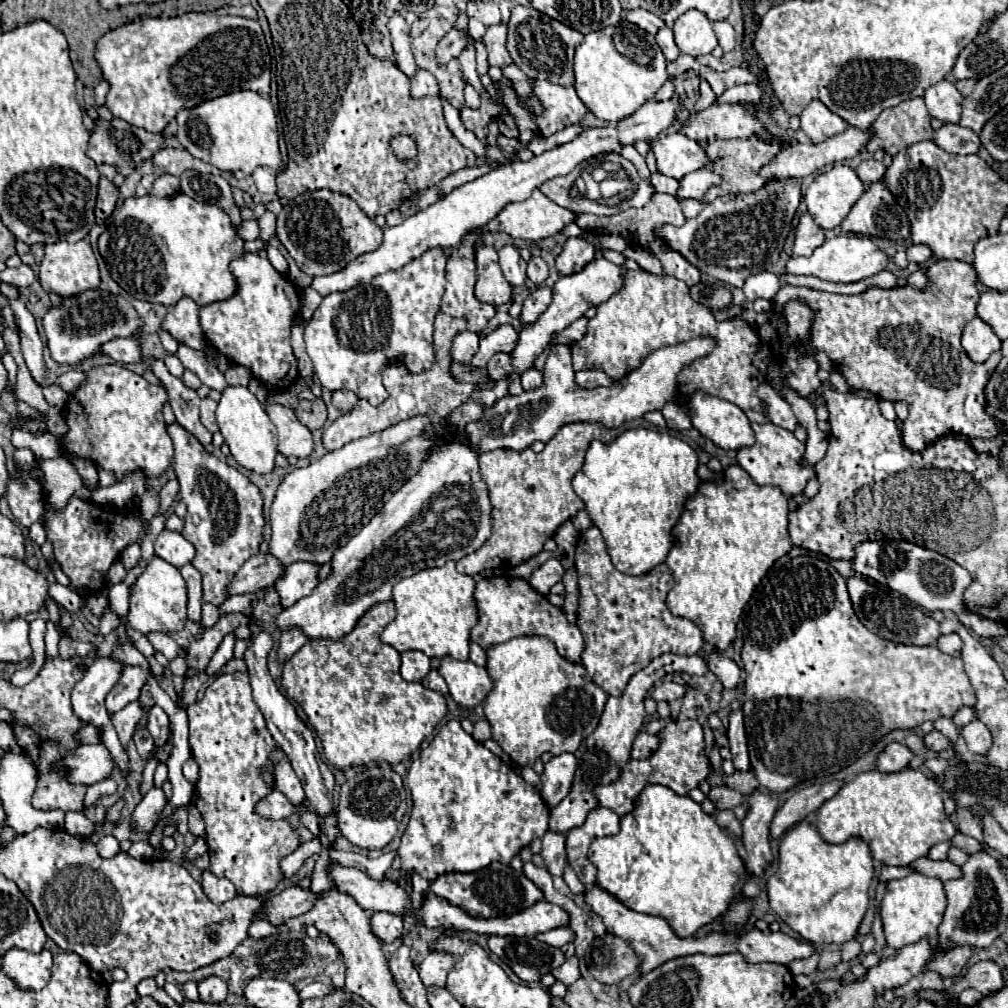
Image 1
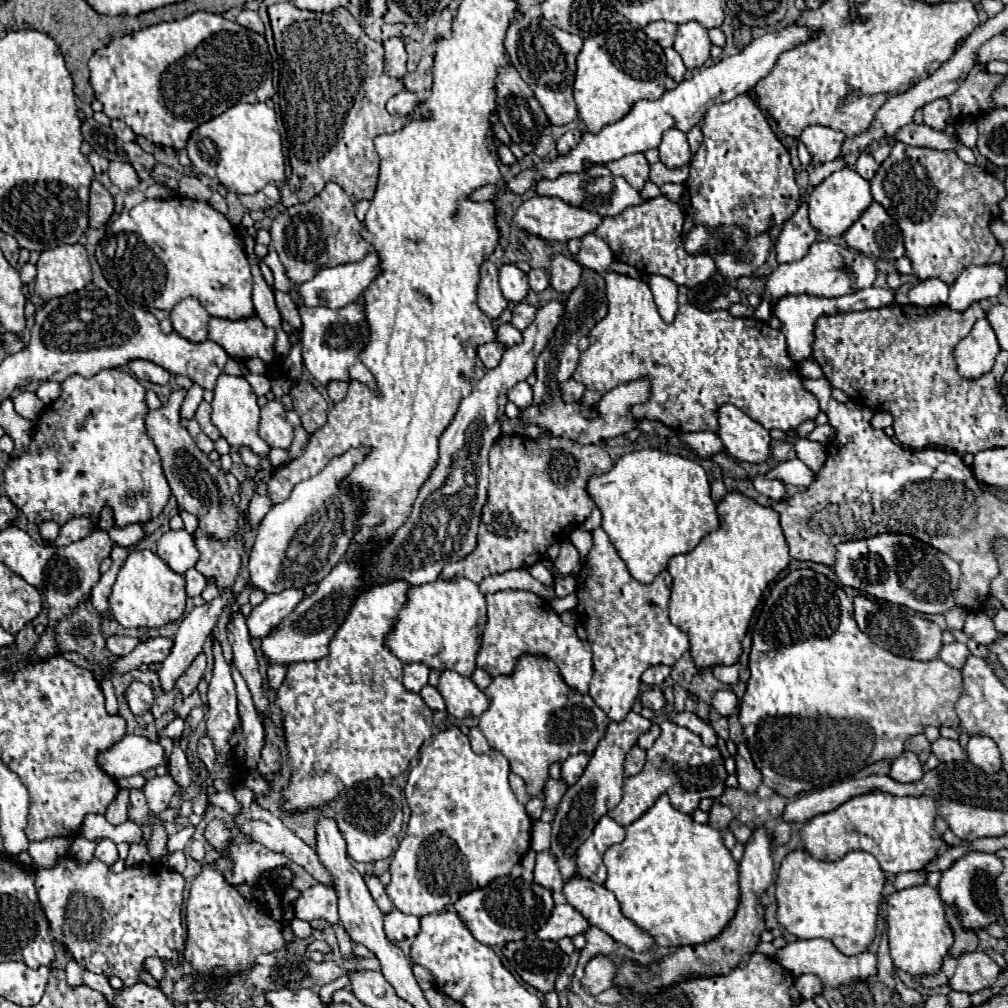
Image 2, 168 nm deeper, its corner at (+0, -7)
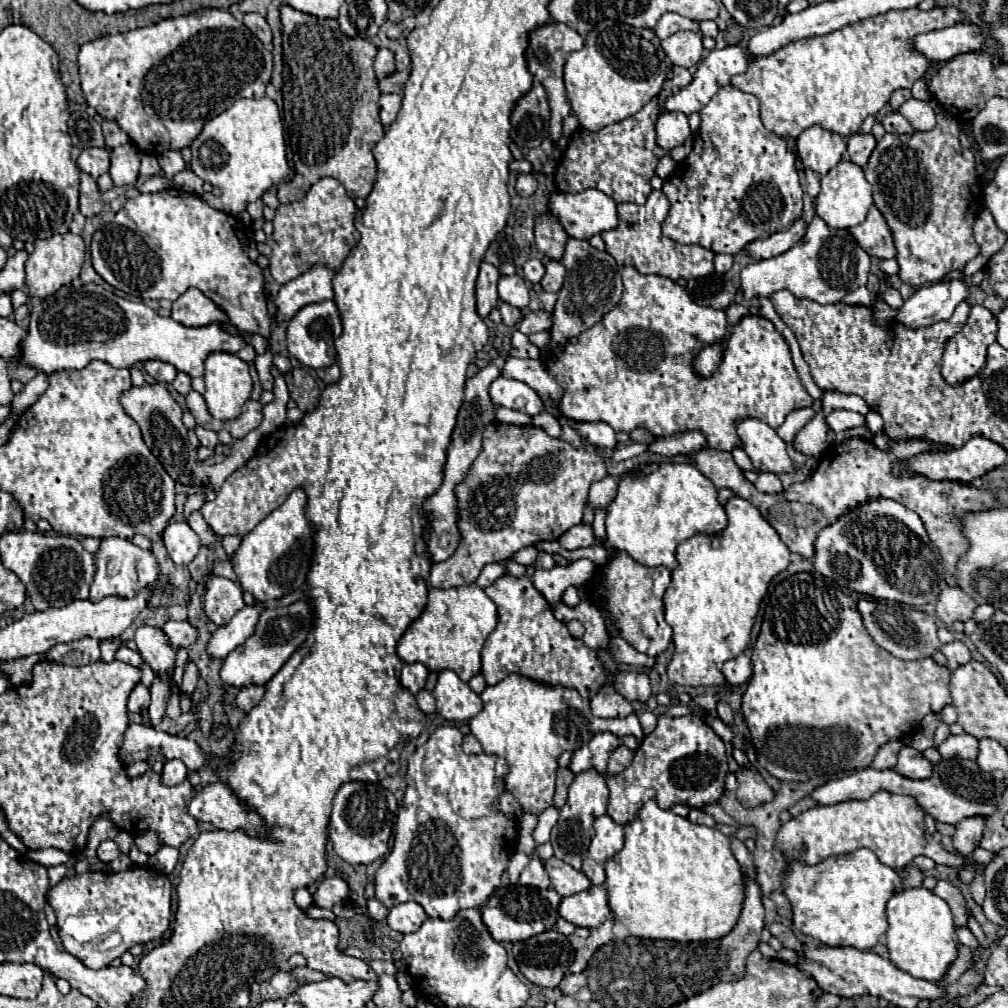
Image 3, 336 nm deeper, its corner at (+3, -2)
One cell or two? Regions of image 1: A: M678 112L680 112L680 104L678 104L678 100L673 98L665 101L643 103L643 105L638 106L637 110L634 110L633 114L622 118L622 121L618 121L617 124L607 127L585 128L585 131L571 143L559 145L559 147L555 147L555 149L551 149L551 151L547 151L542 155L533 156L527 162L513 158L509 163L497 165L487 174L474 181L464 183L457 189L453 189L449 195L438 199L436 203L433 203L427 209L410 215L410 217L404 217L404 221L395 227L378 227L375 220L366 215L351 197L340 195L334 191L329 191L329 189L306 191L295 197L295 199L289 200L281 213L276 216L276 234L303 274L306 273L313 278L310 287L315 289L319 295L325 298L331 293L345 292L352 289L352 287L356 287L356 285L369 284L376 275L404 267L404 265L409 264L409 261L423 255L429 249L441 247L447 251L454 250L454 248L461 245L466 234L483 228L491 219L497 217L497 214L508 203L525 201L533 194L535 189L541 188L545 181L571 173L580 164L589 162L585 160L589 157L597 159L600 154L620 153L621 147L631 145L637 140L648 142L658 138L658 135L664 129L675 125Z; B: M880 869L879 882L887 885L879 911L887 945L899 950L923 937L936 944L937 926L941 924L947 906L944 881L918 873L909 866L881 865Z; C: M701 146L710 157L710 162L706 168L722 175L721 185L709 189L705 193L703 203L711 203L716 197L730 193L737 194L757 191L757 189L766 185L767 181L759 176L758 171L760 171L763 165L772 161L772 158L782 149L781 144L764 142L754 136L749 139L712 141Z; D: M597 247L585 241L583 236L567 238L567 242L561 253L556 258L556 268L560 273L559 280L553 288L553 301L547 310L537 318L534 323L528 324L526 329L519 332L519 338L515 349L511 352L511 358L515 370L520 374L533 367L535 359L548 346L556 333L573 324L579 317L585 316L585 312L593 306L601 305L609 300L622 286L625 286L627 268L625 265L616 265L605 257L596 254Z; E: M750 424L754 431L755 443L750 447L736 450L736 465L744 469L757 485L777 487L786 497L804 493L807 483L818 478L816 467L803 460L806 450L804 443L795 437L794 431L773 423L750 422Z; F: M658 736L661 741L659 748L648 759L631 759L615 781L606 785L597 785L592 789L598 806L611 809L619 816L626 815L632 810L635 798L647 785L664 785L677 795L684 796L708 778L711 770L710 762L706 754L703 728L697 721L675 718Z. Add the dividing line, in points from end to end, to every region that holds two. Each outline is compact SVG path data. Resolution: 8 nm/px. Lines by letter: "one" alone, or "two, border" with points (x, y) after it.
A: two, border (384, 228), (381, 242), (376, 248), (357, 256), (336, 272), (318, 275), (313, 278)
B: two, border (914, 870), (902, 877), (892, 877), (886, 882)
C: one
D: two, border (597, 255), (576, 272), (560, 276)
E: one
F: one

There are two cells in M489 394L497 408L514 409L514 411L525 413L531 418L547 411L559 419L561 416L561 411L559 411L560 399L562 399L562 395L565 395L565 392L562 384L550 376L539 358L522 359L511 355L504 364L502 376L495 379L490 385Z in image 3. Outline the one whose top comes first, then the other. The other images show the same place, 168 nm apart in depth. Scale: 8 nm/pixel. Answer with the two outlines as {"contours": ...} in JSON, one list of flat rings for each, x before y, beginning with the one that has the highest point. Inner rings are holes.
{"contours":[[[511,355,504,364,501,377,526,383,538,394,545,411,559,419,561,416,560,399,562,399,562,395,565,395,565,392,562,384,550,376,539,358,522,359]],[[498,377,490,385,489,394,494,405,514,409,531,418,545,411,543,403,533,389,522,381]]]}

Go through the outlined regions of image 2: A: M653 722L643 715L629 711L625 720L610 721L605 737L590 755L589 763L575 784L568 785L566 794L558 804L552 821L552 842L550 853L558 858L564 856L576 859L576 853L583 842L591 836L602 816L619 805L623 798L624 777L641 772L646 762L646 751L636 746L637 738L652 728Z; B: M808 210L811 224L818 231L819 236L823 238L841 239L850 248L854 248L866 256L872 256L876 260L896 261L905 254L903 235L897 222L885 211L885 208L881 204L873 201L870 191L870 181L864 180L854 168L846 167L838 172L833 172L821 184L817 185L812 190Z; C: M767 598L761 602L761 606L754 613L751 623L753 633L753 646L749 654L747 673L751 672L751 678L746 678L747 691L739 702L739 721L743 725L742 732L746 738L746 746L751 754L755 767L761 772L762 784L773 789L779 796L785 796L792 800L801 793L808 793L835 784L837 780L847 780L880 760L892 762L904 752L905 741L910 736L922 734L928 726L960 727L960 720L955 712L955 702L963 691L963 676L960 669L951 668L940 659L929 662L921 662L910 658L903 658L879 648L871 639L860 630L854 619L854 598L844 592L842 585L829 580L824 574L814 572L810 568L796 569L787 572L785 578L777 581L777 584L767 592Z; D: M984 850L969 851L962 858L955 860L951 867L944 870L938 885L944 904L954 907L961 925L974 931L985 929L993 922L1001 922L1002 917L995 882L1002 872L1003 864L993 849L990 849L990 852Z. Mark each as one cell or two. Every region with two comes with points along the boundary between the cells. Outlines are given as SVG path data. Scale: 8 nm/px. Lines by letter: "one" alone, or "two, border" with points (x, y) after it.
A: two, border (635, 746), (633, 745), (624, 756), (624, 776)
B: two, border (874, 201), (844, 232), (841, 238)
C: one
D: one

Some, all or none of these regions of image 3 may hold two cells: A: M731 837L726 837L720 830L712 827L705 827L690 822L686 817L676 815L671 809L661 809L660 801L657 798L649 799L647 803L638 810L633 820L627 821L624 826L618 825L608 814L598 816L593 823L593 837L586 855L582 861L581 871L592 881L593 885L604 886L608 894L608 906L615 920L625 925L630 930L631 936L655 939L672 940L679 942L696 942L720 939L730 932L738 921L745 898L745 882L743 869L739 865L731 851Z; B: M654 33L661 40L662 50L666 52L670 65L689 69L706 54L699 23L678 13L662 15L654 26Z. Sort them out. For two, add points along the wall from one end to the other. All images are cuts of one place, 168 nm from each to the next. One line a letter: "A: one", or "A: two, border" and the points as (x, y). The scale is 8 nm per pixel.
A: two, border (623, 826), (623, 843), (621, 848), (604, 863), (604, 885)
B: two, border (699, 32), (696, 30), (680, 29), (661, 40)

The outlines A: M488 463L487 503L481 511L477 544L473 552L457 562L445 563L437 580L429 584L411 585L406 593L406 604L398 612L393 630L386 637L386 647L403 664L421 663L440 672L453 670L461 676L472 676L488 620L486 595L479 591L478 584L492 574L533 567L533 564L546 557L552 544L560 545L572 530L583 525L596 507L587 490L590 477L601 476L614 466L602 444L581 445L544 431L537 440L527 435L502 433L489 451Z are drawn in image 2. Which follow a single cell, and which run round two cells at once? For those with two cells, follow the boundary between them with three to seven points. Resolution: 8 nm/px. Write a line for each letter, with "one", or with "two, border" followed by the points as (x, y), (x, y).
A: two, border (439, 578), (466, 577), (477, 585)

